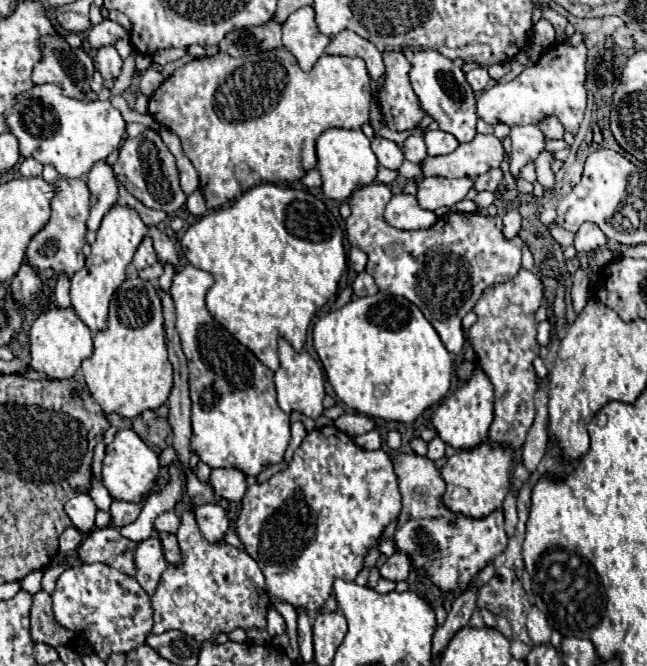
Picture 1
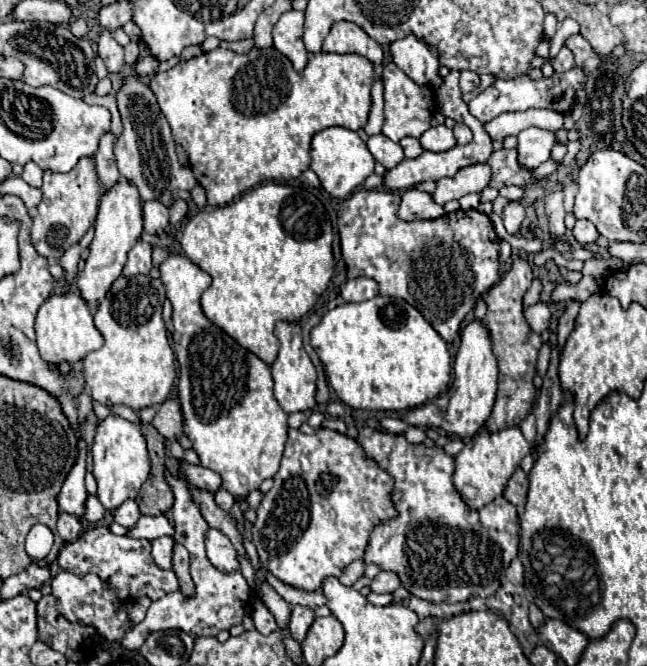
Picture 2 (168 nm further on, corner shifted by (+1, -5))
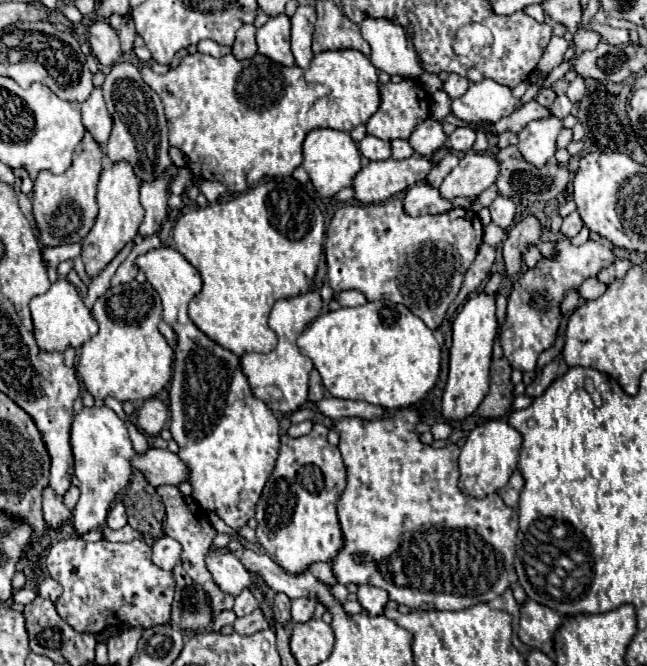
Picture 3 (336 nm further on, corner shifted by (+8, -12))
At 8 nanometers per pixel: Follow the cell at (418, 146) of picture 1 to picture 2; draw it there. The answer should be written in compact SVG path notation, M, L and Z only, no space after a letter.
M403 137L399 141L399 145L403 147L407 159L415 159L415 157L419 157L419 153L423 153L423 147L421 147L419 139L415 139L415 137Z

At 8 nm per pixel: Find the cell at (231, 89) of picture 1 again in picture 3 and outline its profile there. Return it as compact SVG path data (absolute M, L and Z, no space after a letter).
M358 50L320 52L314 56L308 70L298 66L286 68L260 54L250 60L236 60L232 54L214 58L196 52L186 56L178 68L168 70L166 74L152 72L148 64L142 64L140 72L144 82L162 98L170 146L176 146L186 154L194 176L226 184L226 196L244 192L262 178L290 176L294 168L302 166L302 142L310 130L334 128L350 132L358 124L366 124L380 106L378 70Z

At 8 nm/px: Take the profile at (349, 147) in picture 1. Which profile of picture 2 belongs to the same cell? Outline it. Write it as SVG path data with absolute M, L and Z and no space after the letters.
M327 127L319 131L311 141L311 157L311 169L319 177L323 189L337 199L349 197L359 185L363 185L363 181L373 173L375 167L375 159L369 153L367 145L355 131L349 131L345 127Z

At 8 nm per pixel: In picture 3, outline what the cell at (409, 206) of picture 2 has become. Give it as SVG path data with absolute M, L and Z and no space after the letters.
M428 182L414 184L412 188L408 188L408 192L404 196L404 210L410 216L440 214L440 212L448 212L450 208L452 208L452 202L442 198L438 188L430 186Z

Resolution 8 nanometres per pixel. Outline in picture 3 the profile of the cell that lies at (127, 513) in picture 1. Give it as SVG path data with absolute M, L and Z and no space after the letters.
M118 502L118 504L114 504L114 506L110 508L108 518L106 518L106 524L108 524L110 528L114 528L114 530L126 526L126 508L124 508L122 502Z

